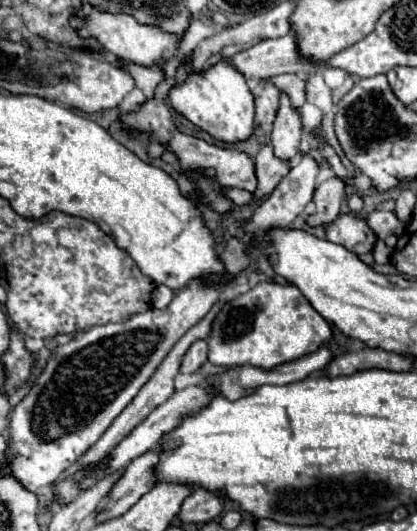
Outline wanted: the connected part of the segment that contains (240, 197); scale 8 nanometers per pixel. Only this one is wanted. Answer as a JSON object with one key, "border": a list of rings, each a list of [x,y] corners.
{"border":[[[221,189],[221,193],[227,197],[227,199],[231,199],[237,207],[243,207],[245,203],[249,203],[251,201],[251,193],[249,191],[243,191],[243,189]]]}

